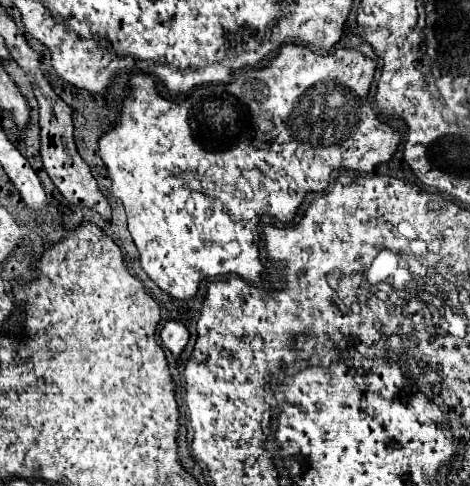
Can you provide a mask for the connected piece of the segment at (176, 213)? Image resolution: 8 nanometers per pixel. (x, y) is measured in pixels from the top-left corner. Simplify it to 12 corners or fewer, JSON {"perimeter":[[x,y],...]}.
{"perimeter":[[282,45],[98,155],[168,295],[258,281],[258,221],[400,135],[376,61]]}

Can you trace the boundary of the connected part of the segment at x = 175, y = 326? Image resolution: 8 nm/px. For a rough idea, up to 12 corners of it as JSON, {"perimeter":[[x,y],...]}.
{"perimeter":[[166,321],[160,339],[180,355],[190,333],[182,323]]}

